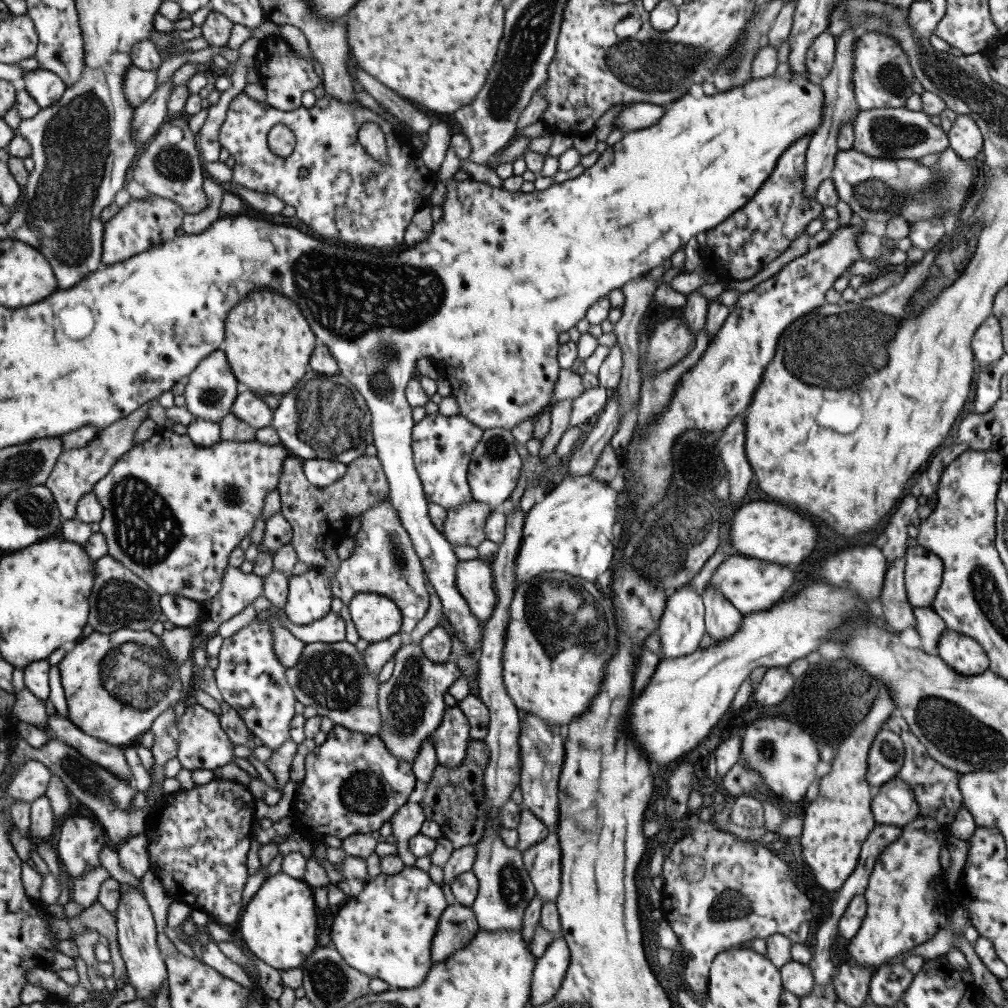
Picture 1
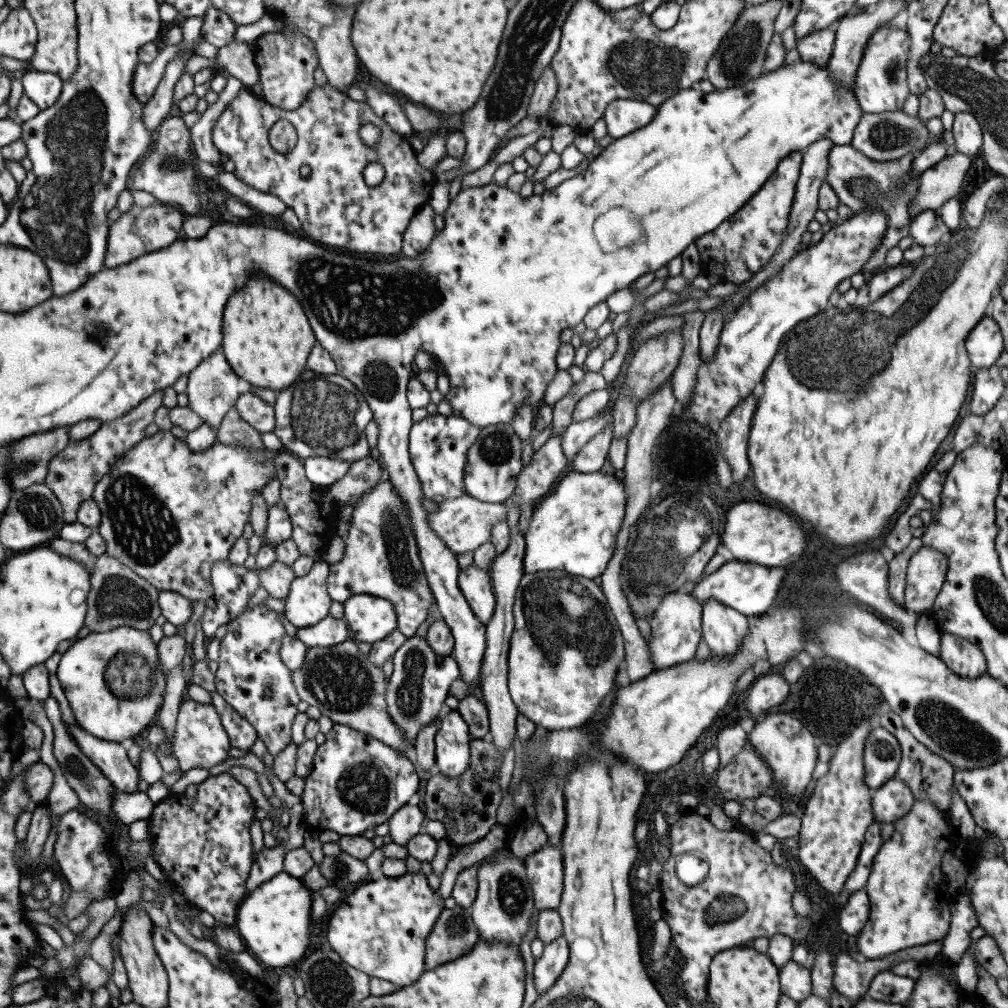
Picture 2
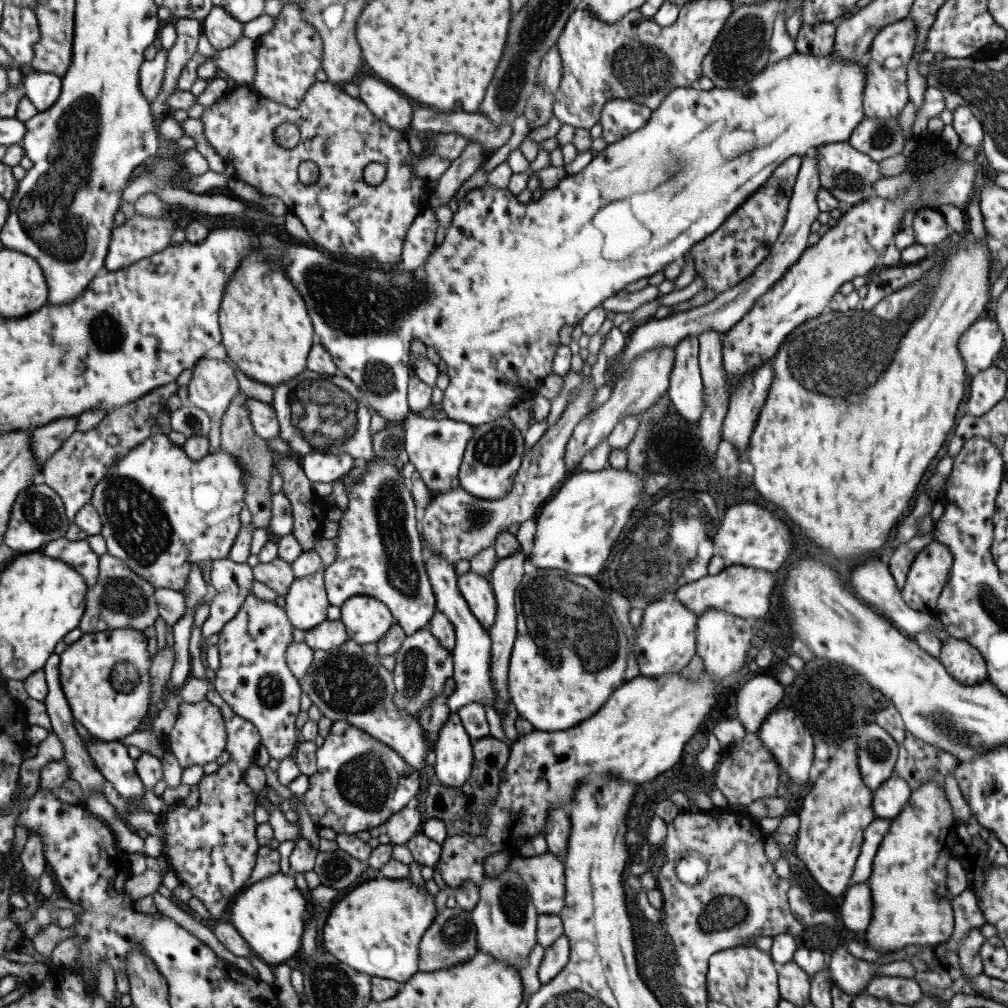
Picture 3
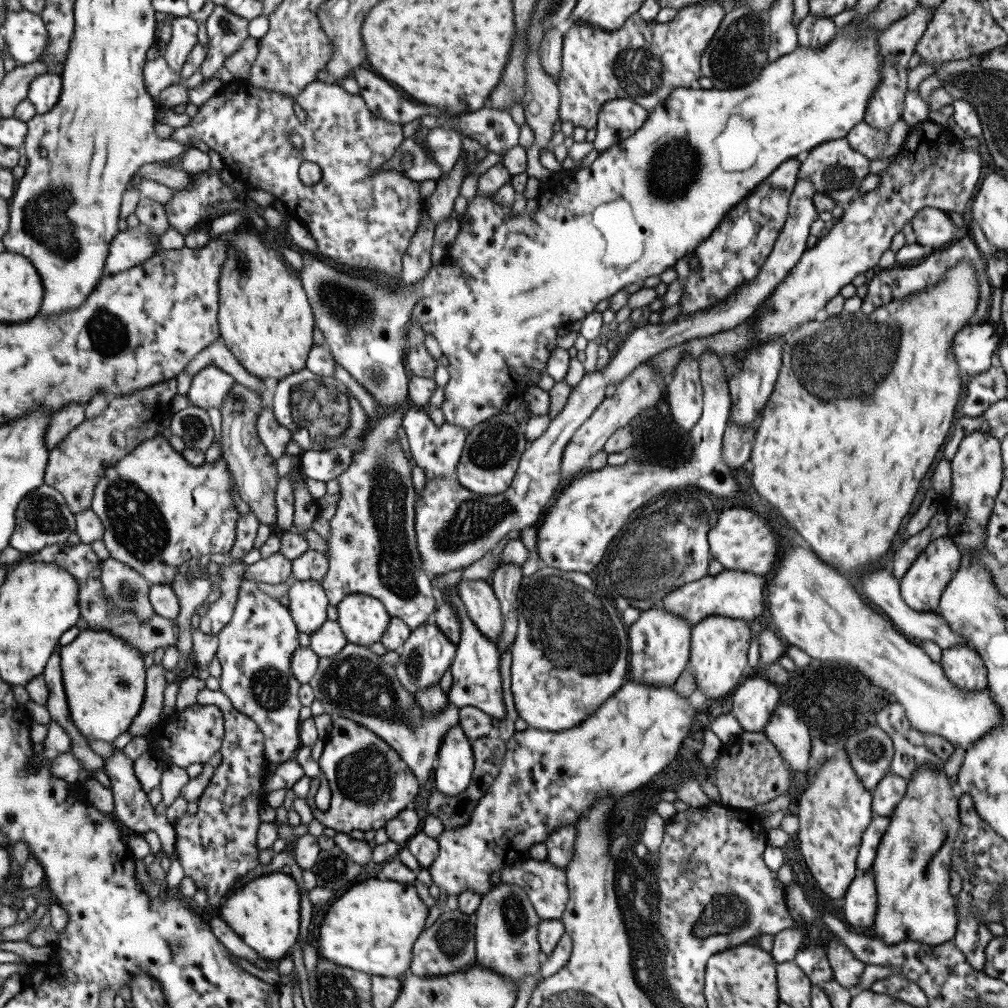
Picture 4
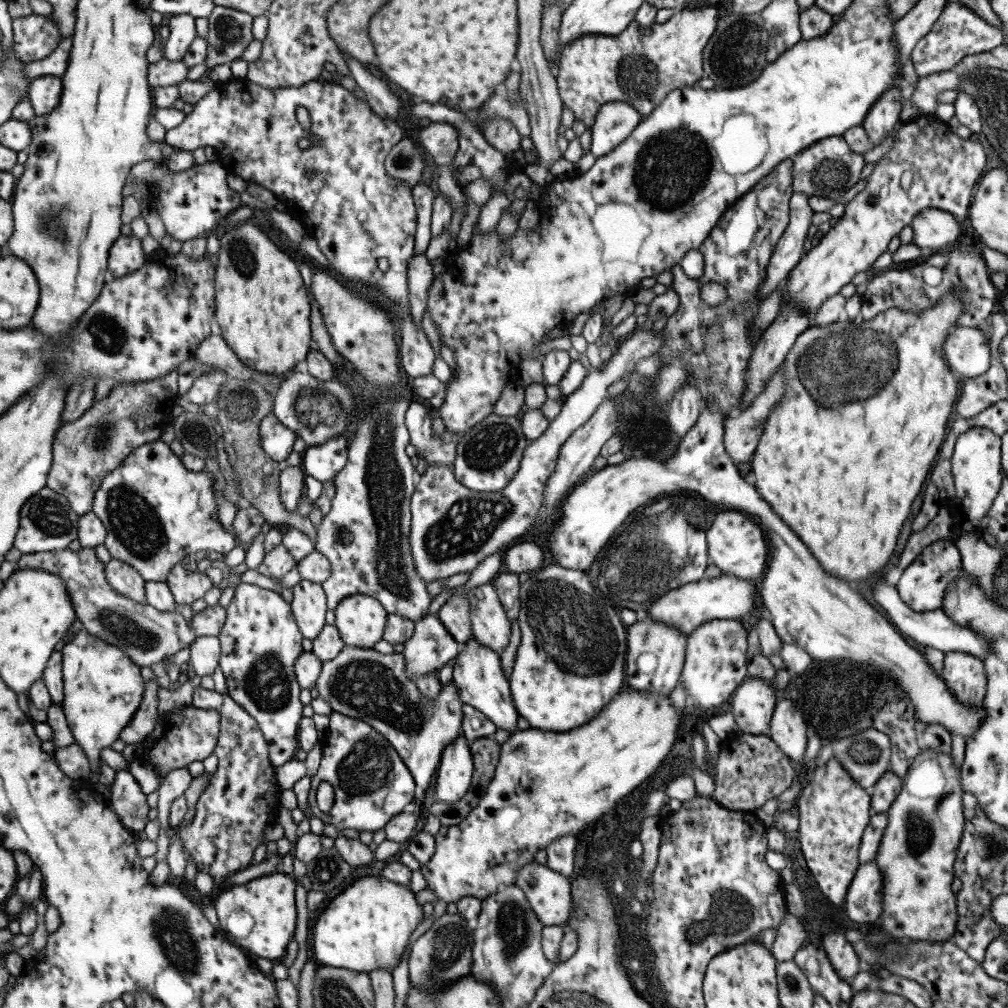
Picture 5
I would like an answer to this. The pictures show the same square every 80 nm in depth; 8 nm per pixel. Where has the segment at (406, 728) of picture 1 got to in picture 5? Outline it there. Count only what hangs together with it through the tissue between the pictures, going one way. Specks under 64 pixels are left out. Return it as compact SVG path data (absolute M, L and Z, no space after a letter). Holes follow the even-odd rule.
M436 615L424 616L414 622L411 636L403 643L404 673L415 679L438 671L457 656L460 644L444 629Z

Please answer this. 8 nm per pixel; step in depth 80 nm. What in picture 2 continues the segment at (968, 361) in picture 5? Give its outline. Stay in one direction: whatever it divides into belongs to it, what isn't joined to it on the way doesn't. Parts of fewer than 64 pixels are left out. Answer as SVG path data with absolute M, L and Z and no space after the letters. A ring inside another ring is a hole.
M989 315L979 320L969 331L963 346L966 348L970 366L975 367L975 371L993 365L1004 350L997 323Z

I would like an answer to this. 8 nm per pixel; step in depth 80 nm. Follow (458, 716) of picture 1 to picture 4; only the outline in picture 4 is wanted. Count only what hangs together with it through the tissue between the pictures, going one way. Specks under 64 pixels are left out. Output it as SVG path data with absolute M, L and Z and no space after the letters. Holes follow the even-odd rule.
M453 724L442 736L433 770L433 786L443 796L457 796L469 785L474 757L469 739L459 724Z

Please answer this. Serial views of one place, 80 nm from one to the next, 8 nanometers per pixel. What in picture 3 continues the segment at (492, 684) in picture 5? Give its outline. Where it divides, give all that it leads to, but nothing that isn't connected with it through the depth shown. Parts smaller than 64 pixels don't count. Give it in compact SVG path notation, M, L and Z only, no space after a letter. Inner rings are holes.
M422 550L424 569L426 570L435 601L435 610L442 612L452 624L454 630L454 647L452 653L452 676L455 681L454 691L446 696L445 705L450 712L456 713L464 704L476 702L481 706L494 705L494 688L490 681L490 638L488 632L471 614L465 599L456 585L454 564L435 553Z

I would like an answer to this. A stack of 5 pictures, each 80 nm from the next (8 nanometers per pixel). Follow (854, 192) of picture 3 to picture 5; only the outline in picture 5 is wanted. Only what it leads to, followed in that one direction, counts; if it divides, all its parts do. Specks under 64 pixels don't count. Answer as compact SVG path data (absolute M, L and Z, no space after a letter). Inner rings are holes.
M841 137L818 140L791 157L791 160L793 192L805 193L807 196L820 196L832 201L841 198L849 188L857 184L864 165L862 155L851 152Z

